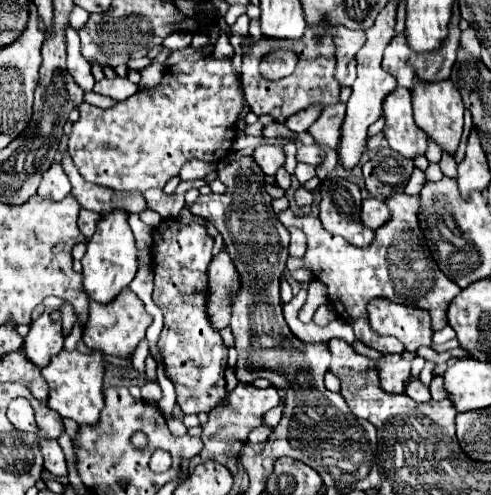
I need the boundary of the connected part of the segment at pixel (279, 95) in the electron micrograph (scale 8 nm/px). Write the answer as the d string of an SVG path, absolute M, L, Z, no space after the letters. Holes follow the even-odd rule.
M307 26L305 36L299 40L287 40L287 42L271 42L271 38L259 38L251 44L251 54L243 54L243 90L245 90L245 98L247 104L253 112L257 114L271 114L275 118L275 122L283 122L287 116L311 106L311 104L321 104L321 106L329 106L339 102L339 82L335 82L335 42L333 42L333 34L327 34L327 38L315 38L313 34L315 30L311 30L311 26ZM279 48L289 48L299 56L299 64L297 70L289 76L289 80L285 80L285 88L279 88L279 82L271 82L277 84L275 88L269 90L255 90L255 74L259 72L259 60L261 56L265 56L267 52L279 50Z

